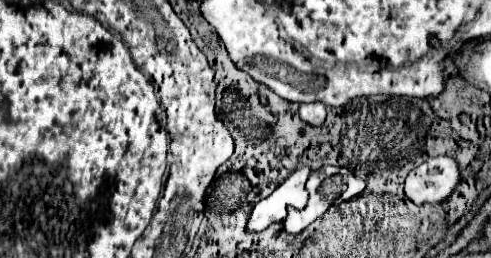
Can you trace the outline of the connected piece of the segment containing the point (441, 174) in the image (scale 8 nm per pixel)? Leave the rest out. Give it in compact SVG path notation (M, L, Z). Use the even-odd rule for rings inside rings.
M430 157L408 173L404 193L416 205L438 203L454 191L458 179L458 165L452 157Z

